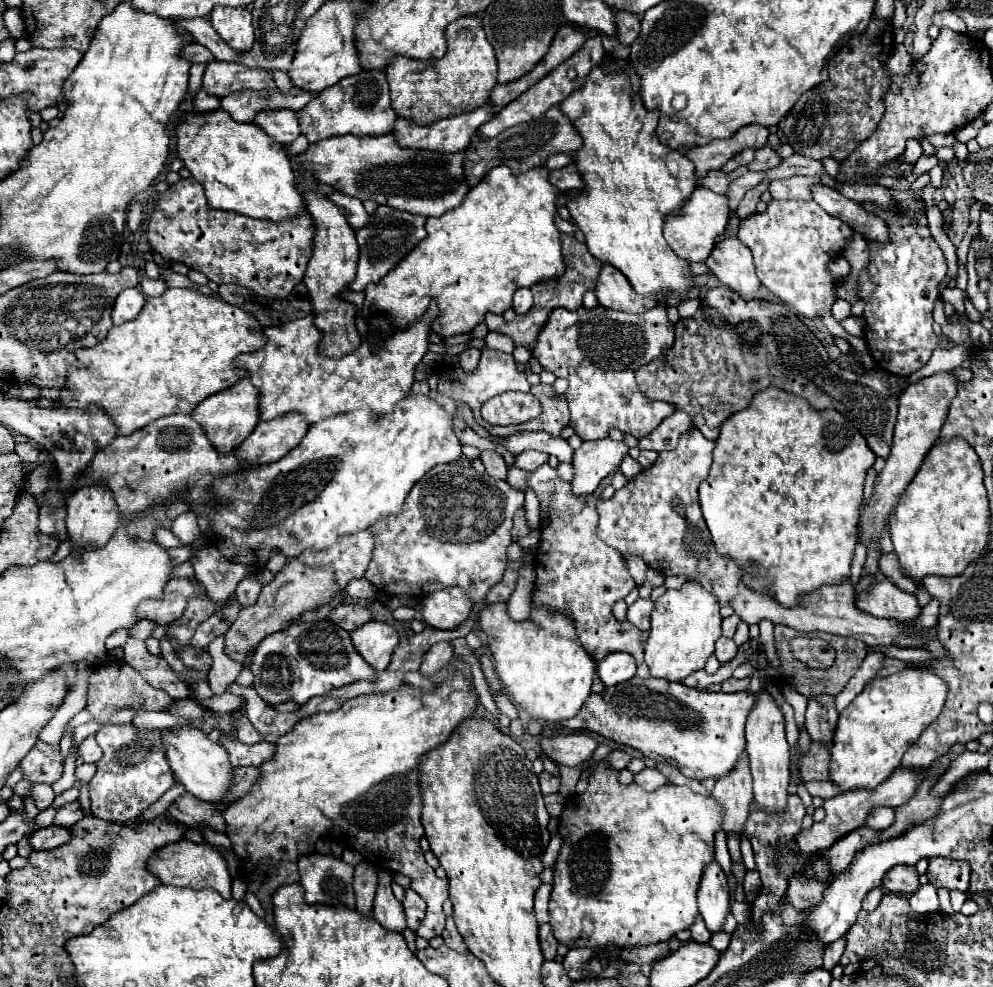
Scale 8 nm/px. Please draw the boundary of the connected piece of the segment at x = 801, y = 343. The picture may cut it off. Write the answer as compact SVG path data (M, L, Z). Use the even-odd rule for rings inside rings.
M728 287L710 289L700 301L698 311L692 317L680 319L676 323L676 341L668 349L664 361L656 359L636 371L636 383L648 399L674 403L680 411L686 411L694 419L694 427L698 427L706 439L718 439L720 427L728 419L728 415L746 409L752 401L752 395L768 387L778 387L782 391L804 397L814 409L836 409L838 413L848 417L878 457L890 453L894 435L898 397L892 395L890 389L902 391L906 387L904 381L906 377L890 375L882 369L864 373L842 369L828 357L824 345L802 323L794 309L760 299L744 301Z

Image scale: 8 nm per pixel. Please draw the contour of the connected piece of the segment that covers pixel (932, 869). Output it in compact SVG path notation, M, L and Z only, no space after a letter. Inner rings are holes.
M930 859L928 861L928 877L932 885L946 887L946 889L958 889L968 891L970 885L970 863L962 863L956 859Z

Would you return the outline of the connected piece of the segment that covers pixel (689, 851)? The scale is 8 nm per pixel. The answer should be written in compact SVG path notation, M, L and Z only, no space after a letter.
M594 761L586 767L590 771L588 779L588 789L582 795L572 795L566 801L566 807L560 815L560 829L558 833L564 839L564 845L560 849L560 855L554 863L554 889L552 889L552 899L550 899L550 925L554 929L554 935L560 943L566 943L568 947L604 947L604 945L618 945L618 947L634 947L634 945L648 945L648 943L658 943L658 941L668 941L672 939L678 931L690 929L690 925L698 917L698 905L696 905L696 893L700 887L702 871L704 867L714 861L714 835L722 827L722 807L712 795L700 795L694 793L688 787L680 785L670 785L666 783L664 787L656 791L644 791L636 783L622 785L618 781L618 769L610 767L606 761Z

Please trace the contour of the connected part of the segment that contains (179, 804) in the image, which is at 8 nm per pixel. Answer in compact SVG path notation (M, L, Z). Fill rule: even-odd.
M184 793L178 797L170 807L168 813L174 815L174 819L182 821L188 827L210 827L214 831L224 833L224 807L214 807L212 803L202 803L200 799L194 799L194 795Z

